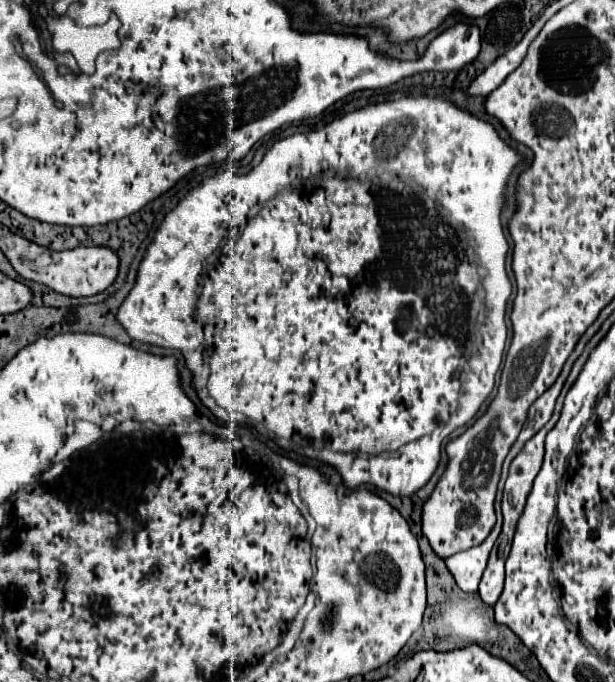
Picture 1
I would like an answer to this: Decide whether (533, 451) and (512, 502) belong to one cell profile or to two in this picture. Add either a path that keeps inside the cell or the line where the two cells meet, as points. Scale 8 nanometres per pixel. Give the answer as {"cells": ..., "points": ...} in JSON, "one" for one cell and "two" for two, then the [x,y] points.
{"cells":"one","points":[[525,477]]}

